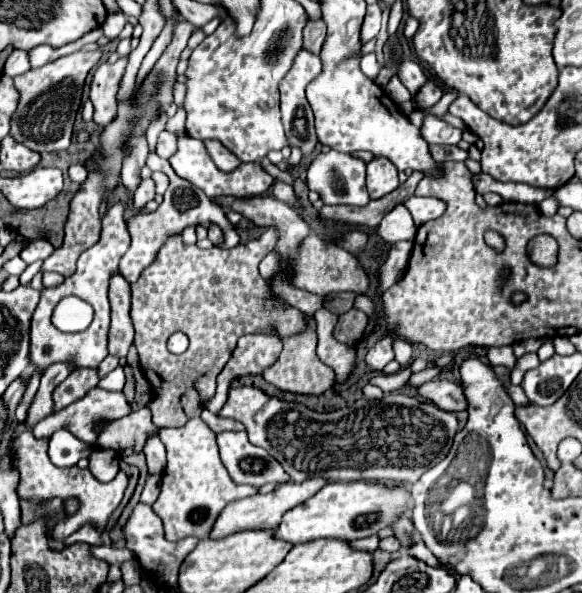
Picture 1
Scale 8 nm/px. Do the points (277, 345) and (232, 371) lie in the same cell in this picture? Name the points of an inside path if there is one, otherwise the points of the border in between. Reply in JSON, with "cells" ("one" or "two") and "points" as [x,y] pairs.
{"cells":"one","points":[[249,354]]}

